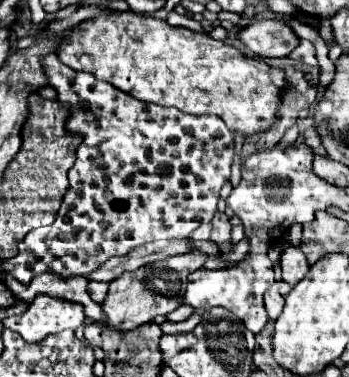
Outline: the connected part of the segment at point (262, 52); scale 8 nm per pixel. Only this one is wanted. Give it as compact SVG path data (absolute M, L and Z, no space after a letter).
M257 20L245 30L239 30L239 38L257 58L285 58L301 42L299 36L293 32L293 28L289 28L289 24L283 20Z

